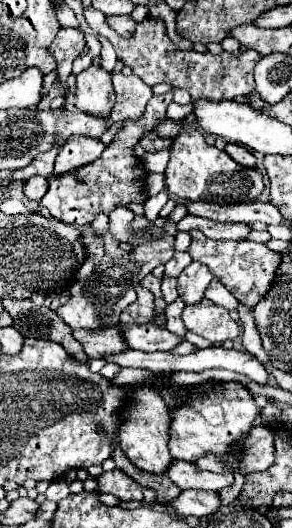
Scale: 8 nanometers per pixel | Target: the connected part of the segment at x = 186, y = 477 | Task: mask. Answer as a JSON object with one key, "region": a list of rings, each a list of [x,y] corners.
{"region":[[[173,460],[165,474],[181,490],[197,488],[197,490],[219,492],[221,488],[225,488],[225,486],[229,486],[233,482],[233,476],[229,472],[215,474],[215,472],[199,470],[193,462],[185,462],[185,460]]]}

